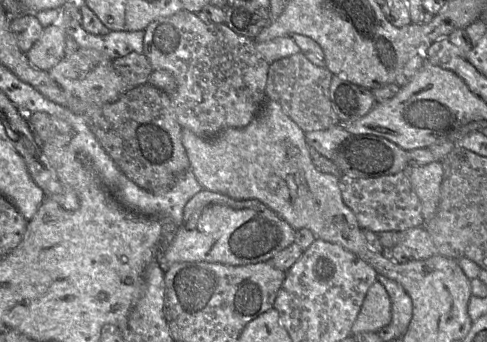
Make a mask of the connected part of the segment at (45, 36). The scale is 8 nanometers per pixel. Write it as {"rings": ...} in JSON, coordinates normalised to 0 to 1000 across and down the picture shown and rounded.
{"rings":[[[127,76],[90,79],[80,114],[53,155],[62,184],[78,202],[101,208],[131,170],[136,108]]]}

